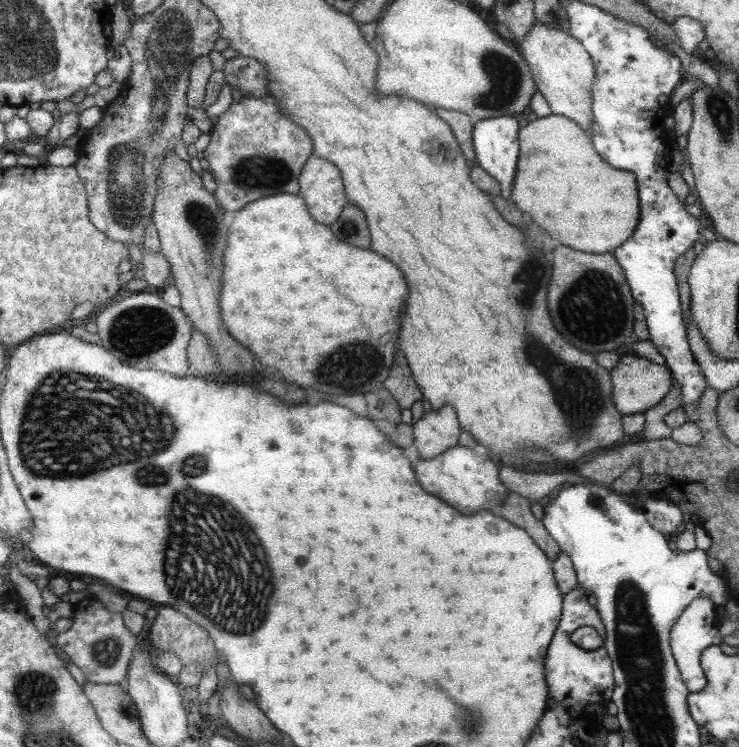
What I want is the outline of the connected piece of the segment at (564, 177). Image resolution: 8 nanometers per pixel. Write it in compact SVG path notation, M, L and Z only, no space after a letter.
M554 113L538 117L519 130L520 154L515 183L511 188L511 200L515 205L544 228L550 236L562 245L580 248L580 251L597 255L612 252L622 247L635 234L640 222L639 185L633 172L620 172L608 166L595 148L595 142L588 138L581 125L566 116Z

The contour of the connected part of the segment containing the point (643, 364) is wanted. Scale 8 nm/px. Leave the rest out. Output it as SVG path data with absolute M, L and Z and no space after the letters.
M636 354L620 358L611 371L614 377L615 404L618 406L618 412L623 415L644 414L650 408L663 402L674 386L674 377L666 364L656 364Z

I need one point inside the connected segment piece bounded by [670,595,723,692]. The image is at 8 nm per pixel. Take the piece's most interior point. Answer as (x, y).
(696, 629)

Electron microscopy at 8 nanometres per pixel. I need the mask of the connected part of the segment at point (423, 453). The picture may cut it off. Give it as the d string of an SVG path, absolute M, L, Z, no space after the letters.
M453 406L426 412L412 426L414 446L421 458L432 459L458 445L461 426Z

